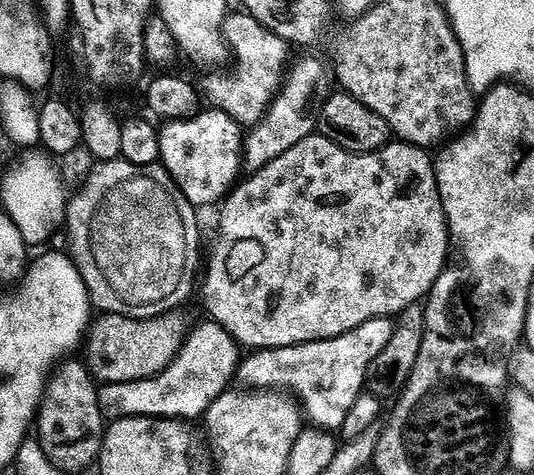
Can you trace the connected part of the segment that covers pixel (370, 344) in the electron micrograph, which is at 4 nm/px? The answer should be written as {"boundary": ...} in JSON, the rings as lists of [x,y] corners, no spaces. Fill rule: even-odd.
{"boundary":[[[376,318],[334,338],[287,348],[258,350],[240,363],[239,382],[241,380],[243,385],[250,386],[248,389],[253,392],[290,390],[297,394],[296,401],[304,417],[308,421],[310,418],[314,427],[326,432],[340,431],[341,425],[347,420],[347,412],[351,412],[355,400],[366,389],[369,365],[375,356],[379,356],[379,352],[383,352],[387,340],[391,340],[394,325],[393,318]]]}

